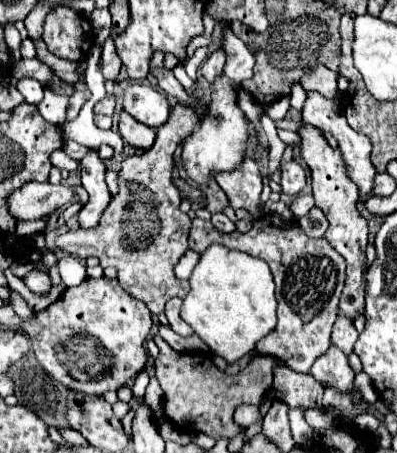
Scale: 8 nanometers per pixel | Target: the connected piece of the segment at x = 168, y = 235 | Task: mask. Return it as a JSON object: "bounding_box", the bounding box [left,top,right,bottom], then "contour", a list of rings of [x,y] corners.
{"bounding_box":[56,104,198,314],"contour":[[[176,104],[172,108],[172,114],[168,118],[166,124],[162,124],[156,130],[155,142],[146,154],[134,156],[134,158],[124,158],[118,170],[118,194],[110,200],[100,224],[96,228],[90,230],[74,230],[68,234],[62,234],[56,238],[56,248],[60,248],[62,252],[76,256],[78,260],[88,258],[88,256],[96,256],[100,260],[100,266],[114,266],[118,270],[118,282],[124,290],[128,290],[132,296],[140,298],[146,302],[146,306],[150,308],[152,314],[162,314],[164,312],[164,304],[172,298],[172,296],[180,296],[184,298],[190,292],[190,284],[188,280],[178,280],[174,276],[174,266],[178,264],[178,260],[182,258],[182,254],[188,250],[188,228],[190,228],[190,218],[180,212],[180,194],[176,190],[176,186],[172,184],[172,168],[174,168],[174,152],[180,144],[180,140],[192,132],[194,124],[198,120],[196,108],[192,106],[184,106],[184,104]]]}

